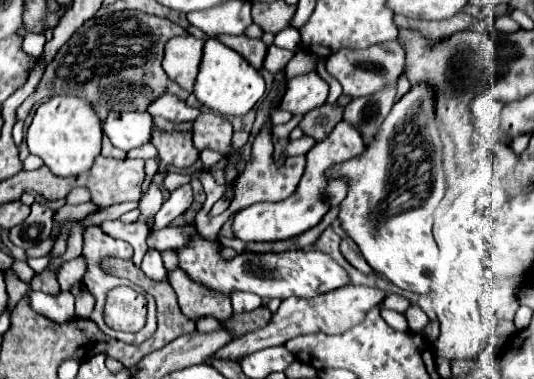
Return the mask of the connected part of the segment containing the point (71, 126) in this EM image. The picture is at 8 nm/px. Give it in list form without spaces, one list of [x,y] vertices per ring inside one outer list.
[[[53,96],[35,110],[25,140],[29,152],[43,158],[45,166],[55,172],[55,176],[77,176],[87,172],[93,160],[99,156],[101,138],[101,120],[95,116],[95,110],[91,104],[87,104],[87,100],[79,96]]]

